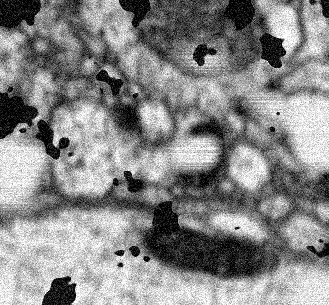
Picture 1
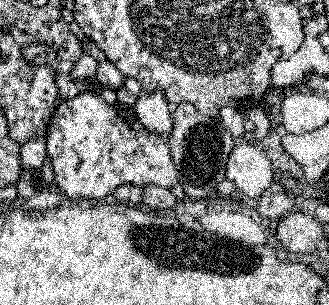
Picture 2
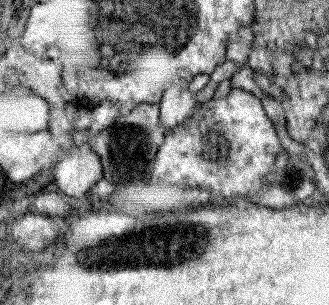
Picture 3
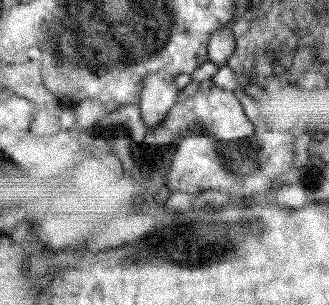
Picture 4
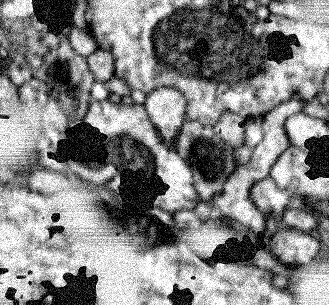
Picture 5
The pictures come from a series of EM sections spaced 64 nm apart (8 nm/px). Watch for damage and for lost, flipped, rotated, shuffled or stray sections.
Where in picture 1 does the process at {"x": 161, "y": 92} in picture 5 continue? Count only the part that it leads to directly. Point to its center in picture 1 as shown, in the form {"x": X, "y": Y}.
{"x": 152, "y": 119}

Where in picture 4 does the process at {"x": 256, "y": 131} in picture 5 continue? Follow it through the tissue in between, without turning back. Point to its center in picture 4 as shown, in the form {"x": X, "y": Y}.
{"x": 67, "y": 116}

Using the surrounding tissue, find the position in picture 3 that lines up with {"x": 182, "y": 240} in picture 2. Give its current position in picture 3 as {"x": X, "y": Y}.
{"x": 146, "y": 240}

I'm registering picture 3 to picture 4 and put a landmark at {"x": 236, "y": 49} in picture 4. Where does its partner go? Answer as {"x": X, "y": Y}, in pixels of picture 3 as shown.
{"x": 256, "y": 49}

